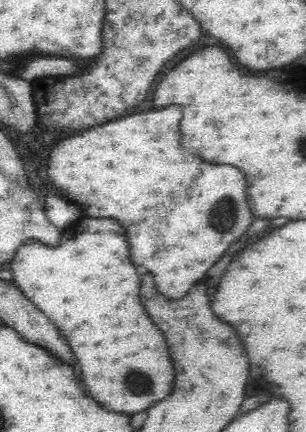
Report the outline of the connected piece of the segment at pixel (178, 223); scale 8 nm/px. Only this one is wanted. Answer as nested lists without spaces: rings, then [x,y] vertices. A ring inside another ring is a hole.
[[[166,106],[160,110],[152,110],[152,112],[144,112],[144,114],[132,114],[126,118],[118,118],[112,122],[106,122],[102,126],[94,126],[92,130],[84,130],[82,134],[76,134],[72,138],[62,140],[60,144],[56,144],[50,150],[50,158],[48,158],[48,168],[46,168],[46,178],[50,182],[52,188],[62,190],[66,194],[66,198],[70,202],[74,202],[78,208],[82,208],[82,212],[86,216],[92,218],[116,218],[122,222],[122,226],[128,232],[128,238],[134,238],[134,242],[130,242],[130,252],[132,252],[132,262],[136,266],[146,268],[156,282],[156,288],[166,296],[166,298],[182,298],[186,296],[186,292],[194,286],[194,282],[198,282],[200,278],[206,276],[206,270],[214,266],[216,258],[222,256],[222,252],[234,244],[242,232],[252,224],[252,214],[248,210],[248,200],[246,200],[246,180],[240,174],[238,168],[234,166],[214,166],[214,164],[206,164],[194,156],[190,156],[184,148],[182,148],[182,138],[180,138],[180,120],[182,120],[182,108],[180,106]]]

